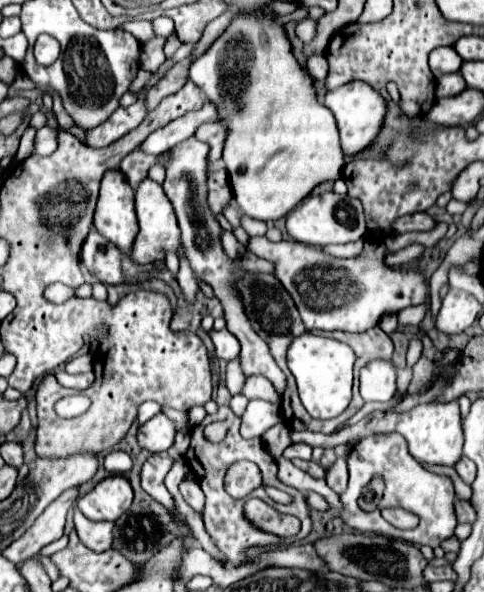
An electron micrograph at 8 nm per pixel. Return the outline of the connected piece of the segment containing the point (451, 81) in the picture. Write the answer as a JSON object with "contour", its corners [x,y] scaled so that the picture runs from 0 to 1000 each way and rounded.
{"contour":[[[932,123],[932,127],[919,127],[919,130],[903,133],[903,164],[915,164],[915,167],[919,164],[940,164],[961,150],[965,150],[961,133],[948,123]]]}

